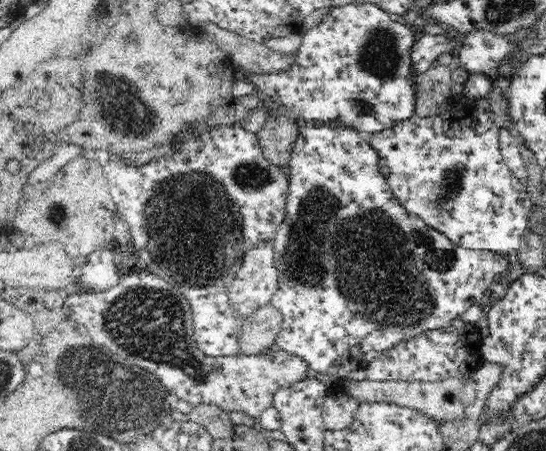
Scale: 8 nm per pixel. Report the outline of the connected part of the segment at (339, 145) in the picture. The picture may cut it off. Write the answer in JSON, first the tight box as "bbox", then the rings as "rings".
{"bbox":[270,123,509,377],"rings":[[[301,123],[301,136],[294,144],[290,166],[290,185],[288,192],[287,214],[276,230],[274,243],[275,266],[277,267],[277,288],[270,305],[282,312],[282,323],[276,336],[275,346],[303,356],[311,364],[314,372],[325,372],[337,377],[345,377],[353,370],[364,369],[381,352],[389,350],[400,341],[406,341],[422,332],[433,329],[446,330],[452,321],[468,308],[480,303],[490,284],[496,283],[497,276],[509,271],[507,254],[491,250],[473,250],[457,246],[446,234],[425,224],[417,215],[410,213],[393,194],[385,177],[378,171],[378,157],[369,146],[367,136],[347,128],[337,128],[329,124]]]}

